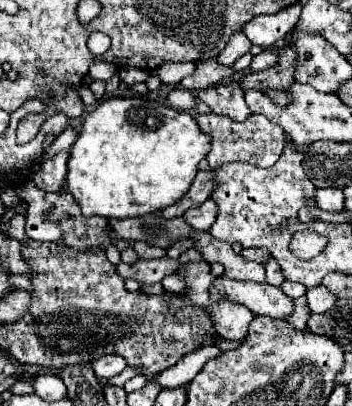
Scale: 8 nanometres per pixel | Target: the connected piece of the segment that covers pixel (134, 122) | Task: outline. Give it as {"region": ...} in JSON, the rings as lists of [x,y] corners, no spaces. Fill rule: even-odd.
{"region":[[[112,97],[98,105],[84,121],[82,131],[72,145],[68,159],[68,175],[66,187],[74,195],[86,217],[102,215],[102,217],[136,217],[148,213],[118,213],[118,211],[160,211],[168,205],[174,205],[192,185],[200,161],[210,151],[210,135],[202,133],[196,119],[160,103],[144,103],[142,99],[120,99]]]}

